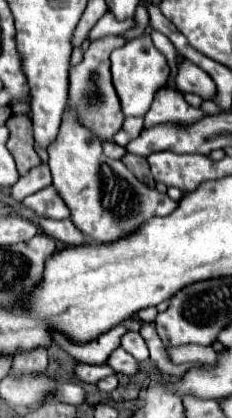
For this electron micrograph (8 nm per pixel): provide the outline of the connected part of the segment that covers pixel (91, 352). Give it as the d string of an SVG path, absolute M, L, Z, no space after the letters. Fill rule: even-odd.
M125 323L113 327L111 331L103 333L97 341L91 341L91 343L85 343L85 345L77 345L77 343L71 343L67 341L63 335L55 335L55 341L71 355L75 357L77 361L83 361L83 363L97 363L97 365L103 365L109 357L109 353L119 347L119 339L121 335L127 331Z

